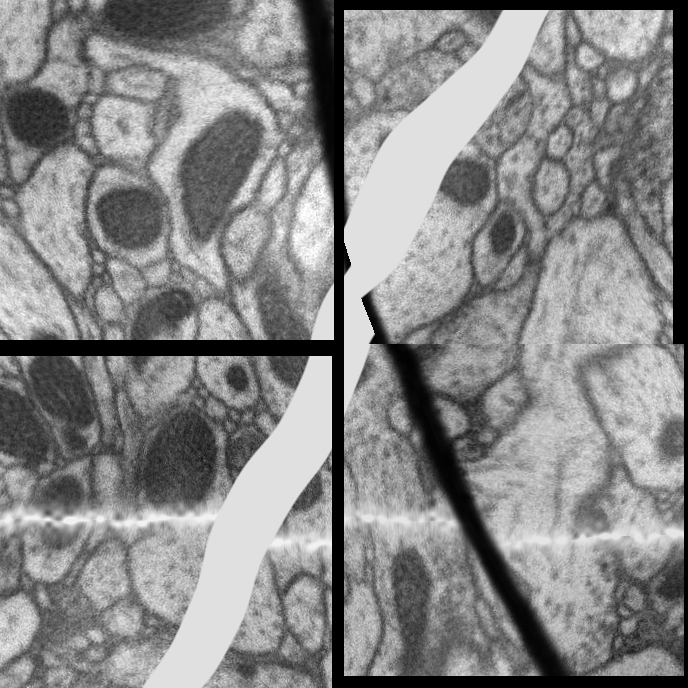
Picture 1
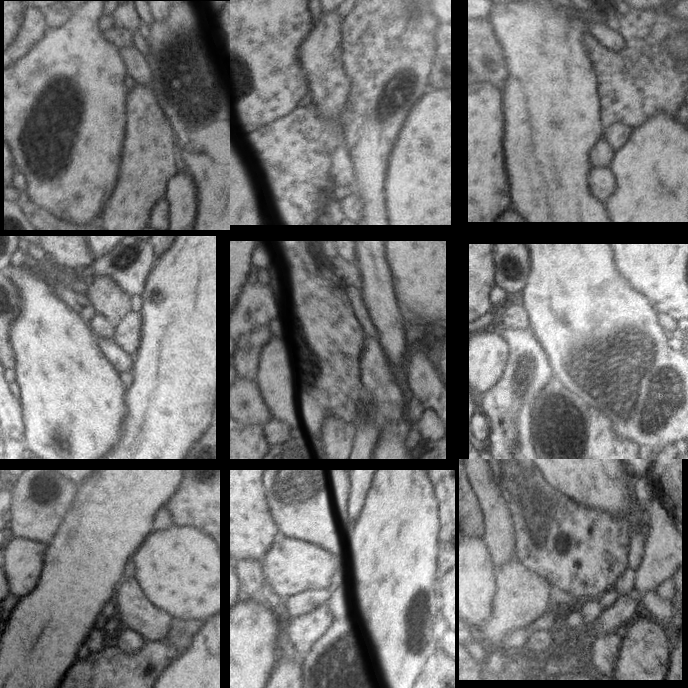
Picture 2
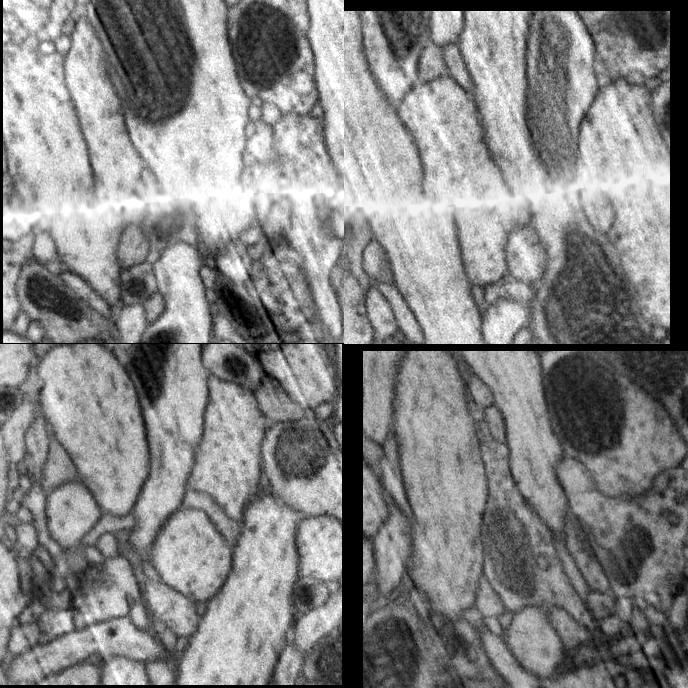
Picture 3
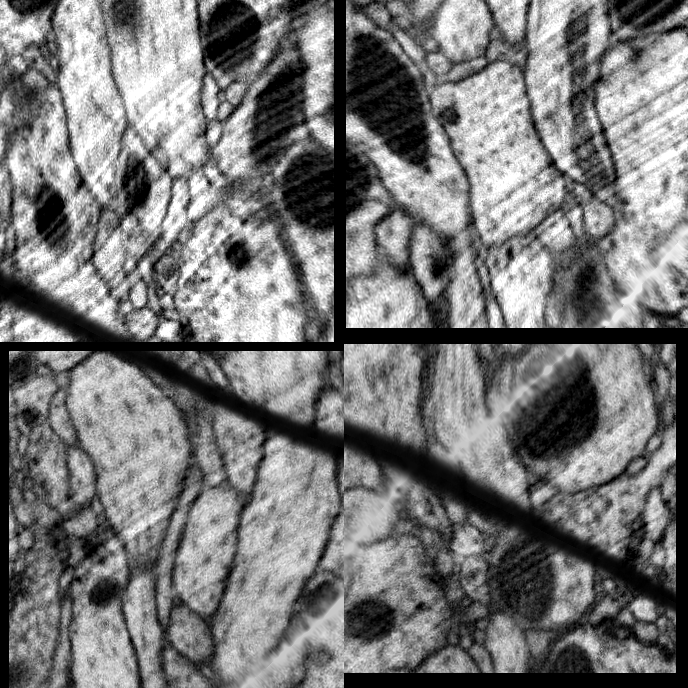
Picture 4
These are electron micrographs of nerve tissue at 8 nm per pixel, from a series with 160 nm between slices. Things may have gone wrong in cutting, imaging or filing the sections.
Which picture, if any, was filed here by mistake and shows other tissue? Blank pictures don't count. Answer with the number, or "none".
none

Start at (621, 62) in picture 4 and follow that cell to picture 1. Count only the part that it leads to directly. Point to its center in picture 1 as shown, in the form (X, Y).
(594, 298)

